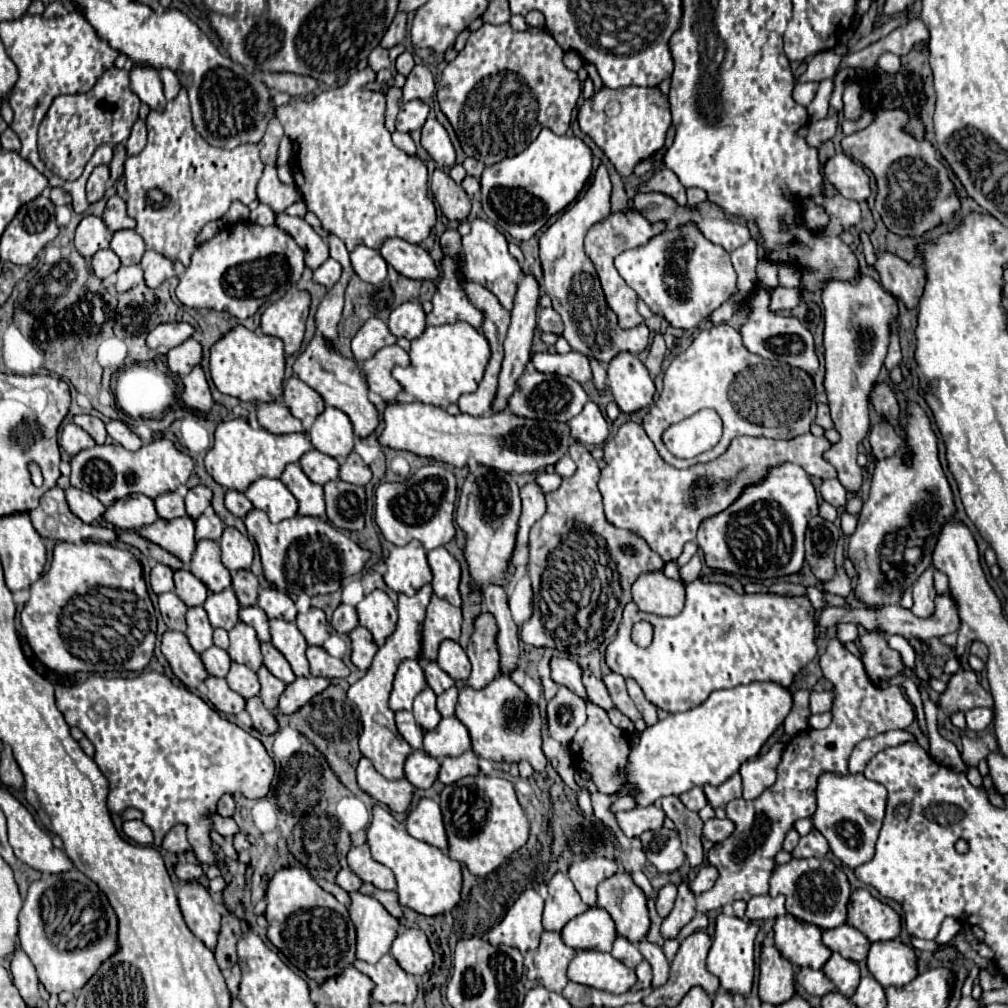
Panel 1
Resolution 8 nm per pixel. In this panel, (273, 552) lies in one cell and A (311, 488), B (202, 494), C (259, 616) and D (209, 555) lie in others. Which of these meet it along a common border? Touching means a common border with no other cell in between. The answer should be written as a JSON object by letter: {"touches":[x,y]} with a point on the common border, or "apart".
{"A":{"touches":[307,516]},"B":"apart","C":"apart","D":"apart"}

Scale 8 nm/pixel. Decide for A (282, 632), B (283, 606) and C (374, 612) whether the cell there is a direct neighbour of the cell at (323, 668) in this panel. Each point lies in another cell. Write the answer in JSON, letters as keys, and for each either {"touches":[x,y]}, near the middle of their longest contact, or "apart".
{"A":{"touches":[307,660]},"B":"apart","C":"apart"}

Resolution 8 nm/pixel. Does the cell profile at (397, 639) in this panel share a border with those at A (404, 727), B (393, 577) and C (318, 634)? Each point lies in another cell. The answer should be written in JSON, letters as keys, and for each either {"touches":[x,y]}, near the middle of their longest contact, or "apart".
{"A":{"touches":[400,732]},"B":{"touches":[415,593]},"C":"apart"}

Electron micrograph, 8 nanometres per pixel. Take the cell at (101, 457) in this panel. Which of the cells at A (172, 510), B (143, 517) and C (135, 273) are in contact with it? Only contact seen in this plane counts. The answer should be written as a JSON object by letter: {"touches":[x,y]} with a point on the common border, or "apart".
{"A":{"touches":[165,493]},"B":{"touches":[131,493]},"C":"apart"}

